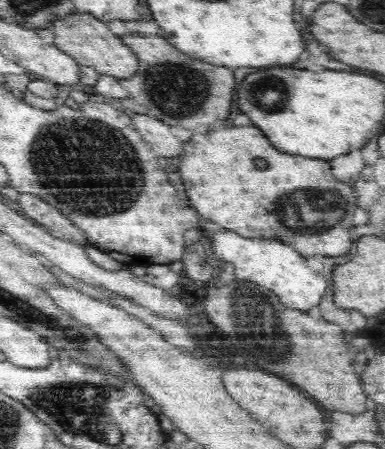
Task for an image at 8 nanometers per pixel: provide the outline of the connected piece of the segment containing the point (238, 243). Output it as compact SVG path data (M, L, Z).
M223 230L209 234L212 250L217 259L234 264L238 278L249 280L271 290L286 307L308 312L320 304L328 290L328 279L308 267L306 257L294 250L288 243L276 238L244 238L236 231Z

